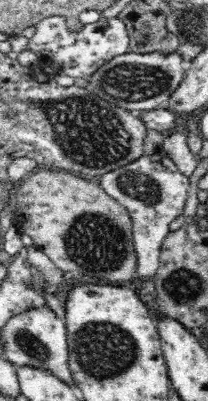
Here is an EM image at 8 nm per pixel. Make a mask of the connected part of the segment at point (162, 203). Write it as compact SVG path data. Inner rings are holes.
M164 151L143 155L128 165L116 168L100 178L99 186L120 205L124 206L132 220L132 235L135 252L137 253L137 273L141 279L154 279L154 275L160 265L160 252L162 243L167 239L168 226L176 217L180 217L184 211L186 195L188 195L188 176L184 175L178 166L165 154Z

